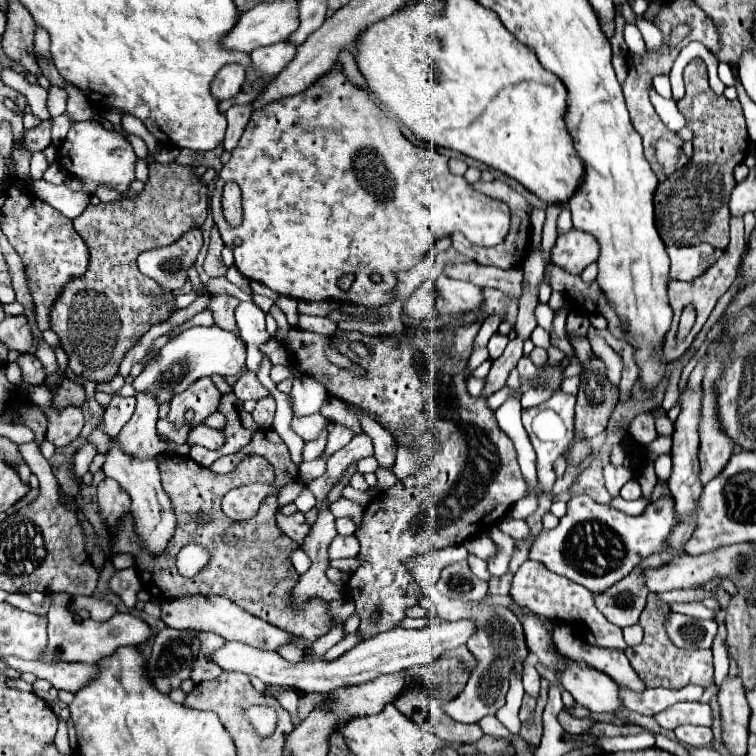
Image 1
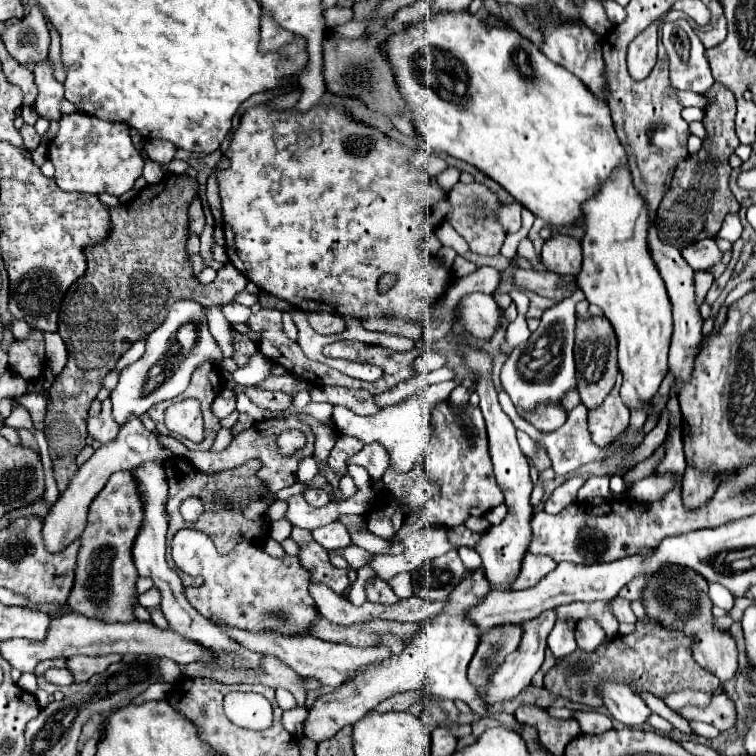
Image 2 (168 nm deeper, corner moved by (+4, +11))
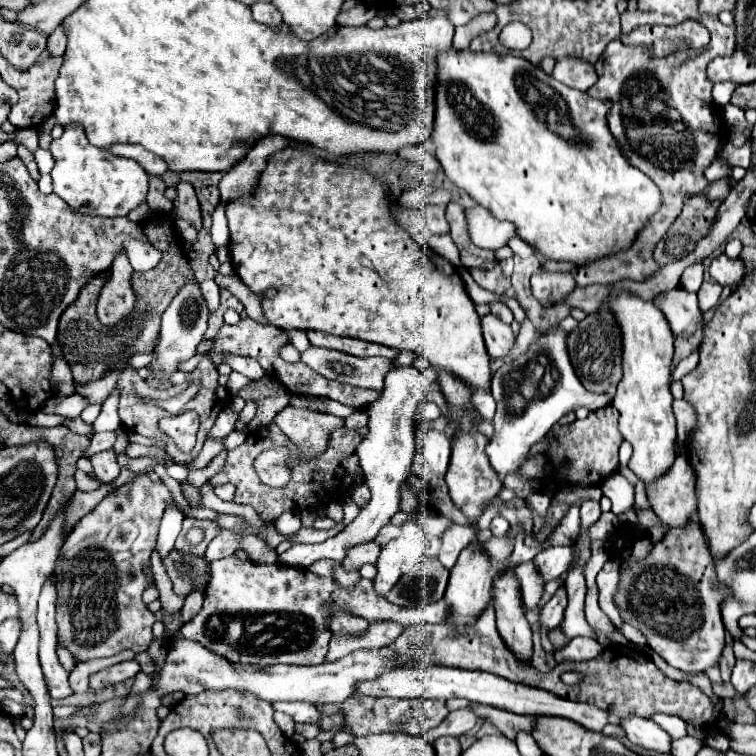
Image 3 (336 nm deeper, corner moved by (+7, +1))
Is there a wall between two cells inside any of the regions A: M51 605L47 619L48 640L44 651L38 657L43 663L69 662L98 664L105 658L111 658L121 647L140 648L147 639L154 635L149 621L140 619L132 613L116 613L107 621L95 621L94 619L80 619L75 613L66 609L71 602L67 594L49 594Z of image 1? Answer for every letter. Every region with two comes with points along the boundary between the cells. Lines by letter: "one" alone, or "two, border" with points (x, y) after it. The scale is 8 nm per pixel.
A: one

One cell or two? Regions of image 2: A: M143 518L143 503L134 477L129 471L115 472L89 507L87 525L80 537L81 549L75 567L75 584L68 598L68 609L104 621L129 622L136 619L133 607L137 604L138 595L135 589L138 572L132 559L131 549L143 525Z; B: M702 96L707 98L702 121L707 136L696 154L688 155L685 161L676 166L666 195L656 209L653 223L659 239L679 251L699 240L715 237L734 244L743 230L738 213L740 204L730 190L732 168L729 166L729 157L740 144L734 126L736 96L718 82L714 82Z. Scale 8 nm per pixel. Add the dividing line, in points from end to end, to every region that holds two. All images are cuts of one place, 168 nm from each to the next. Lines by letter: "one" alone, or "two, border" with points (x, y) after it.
A: one
B: two, border (737, 213), (730, 212), (724, 217), (716, 234), (717, 236)

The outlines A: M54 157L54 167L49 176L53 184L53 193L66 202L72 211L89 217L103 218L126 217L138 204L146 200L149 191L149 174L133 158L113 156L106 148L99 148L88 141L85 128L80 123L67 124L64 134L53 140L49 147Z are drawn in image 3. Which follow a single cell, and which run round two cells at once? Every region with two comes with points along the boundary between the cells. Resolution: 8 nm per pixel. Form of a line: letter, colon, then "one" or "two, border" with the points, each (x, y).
A: one

